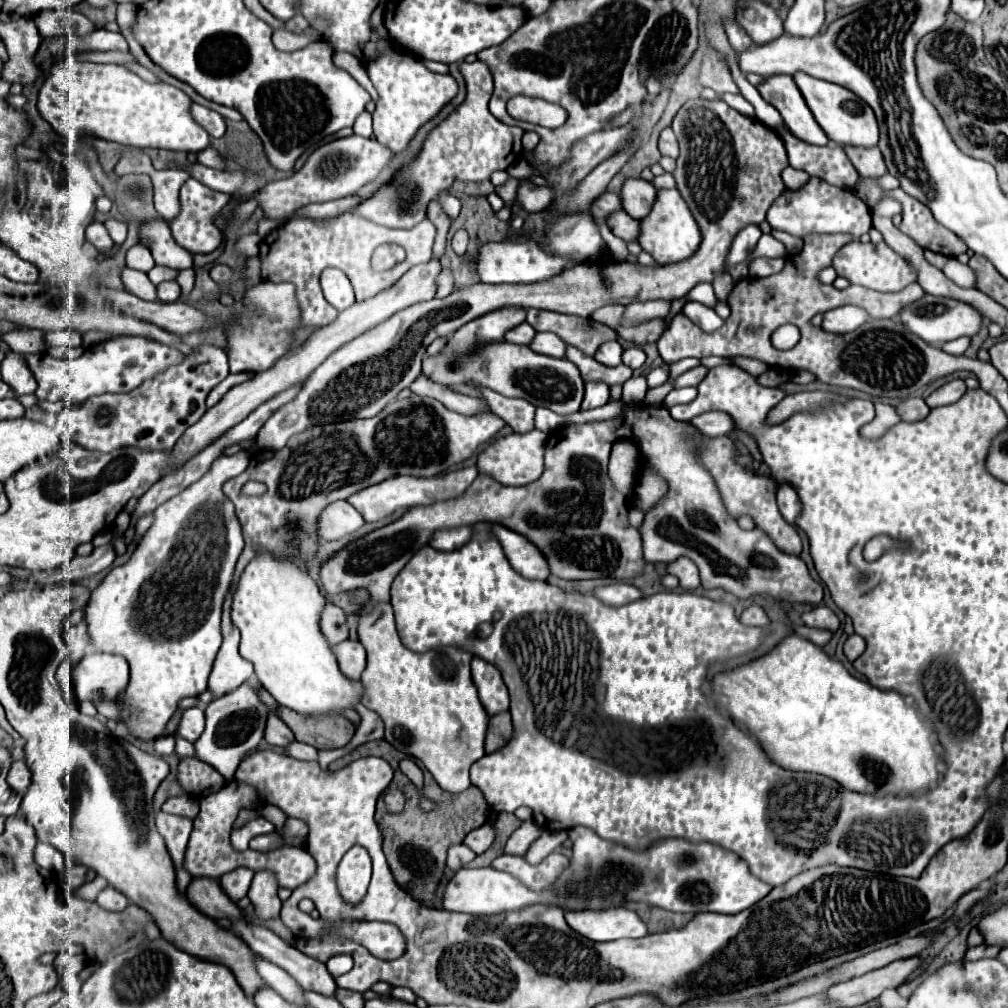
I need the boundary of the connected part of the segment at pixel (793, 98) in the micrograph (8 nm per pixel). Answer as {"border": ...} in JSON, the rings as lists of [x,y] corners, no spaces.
{"border":[[[772,75],[758,85],[758,91],[764,101],[768,101],[770,105],[774,105],[780,111],[782,119],[786,121],[786,127],[796,137],[800,137],[802,141],[808,141],[810,145],[828,145],[826,133],[814,121],[792,77]]]}

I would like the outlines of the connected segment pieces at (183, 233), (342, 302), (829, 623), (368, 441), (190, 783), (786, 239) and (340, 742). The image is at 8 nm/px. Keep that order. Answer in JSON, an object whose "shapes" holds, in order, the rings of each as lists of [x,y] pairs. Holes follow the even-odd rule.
{"shapes":[[[[190,177],[182,187],[180,187],[180,213],[168,223],[172,237],[176,239],[178,245],[184,245],[192,253],[212,253],[220,247],[222,243],[222,233],[214,225],[214,217],[222,211],[222,207],[230,201],[230,195],[218,193],[214,189],[208,189],[194,177]]],[[[324,269],[324,273],[320,275],[320,285],[326,301],[338,311],[352,305],[352,285],[340,269]]],[[[818,605],[806,613],[802,613],[802,621],[806,627],[814,627],[814,629],[828,629],[828,631],[836,631],[840,621],[838,617],[834,615],[834,611],[830,611],[828,607],[824,605]]],[[[410,395],[408,399],[388,403],[372,419],[314,425],[304,433],[296,433],[280,451],[252,453],[248,469],[224,483],[224,493],[236,507],[246,543],[236,563],[232,595],[244,567],[256,555],[258,547],[306,563],[316,553],[316,521],[324,505],[348,499],[362,491],[362,487],[376,485],[392,475],[434,477],[450,465],[466,461],[478,447],[490,443],[502,427],[504,421],[490,411],[466,417],[448,411],[440,401],[430,397]],[[248,481],[264,483],[266,493],[254,497],[244,495],[242,487]]],[[[196,757],[180,759],[176,779],[178,779],[180,787],[196,799],[206,797],[208,793],[218,791],[224,785],[224,777],[220,777],[220,773],[216,773],[216,769],[212,769],[208,763],[200,761]]],[[[772,229],[772,235],[778,241],[782,241],[790,253],[798,253],[802,249],[802,239],[800,237],[794,237],[794,235],[790,235],[786,231],[778,231],[778,229]]],[[[278,707],[276,715],[292,729],[296,741],[308,743],[316,749],[344,747],[352,739],[356,729],[342,715],[340,717],[304,717],[284,707]]]]}

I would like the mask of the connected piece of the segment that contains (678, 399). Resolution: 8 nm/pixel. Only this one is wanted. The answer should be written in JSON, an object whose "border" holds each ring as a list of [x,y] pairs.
{"border":[[[684,387],[684,389],[672,389],[666,399],[664,399],[664,407],[670,409],[672,405],[678,405],[678,403],[688,403],[696,397],[696,387]]]}

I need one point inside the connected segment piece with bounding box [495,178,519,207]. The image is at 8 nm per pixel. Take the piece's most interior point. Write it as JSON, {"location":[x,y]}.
{"location":[507,192]}

